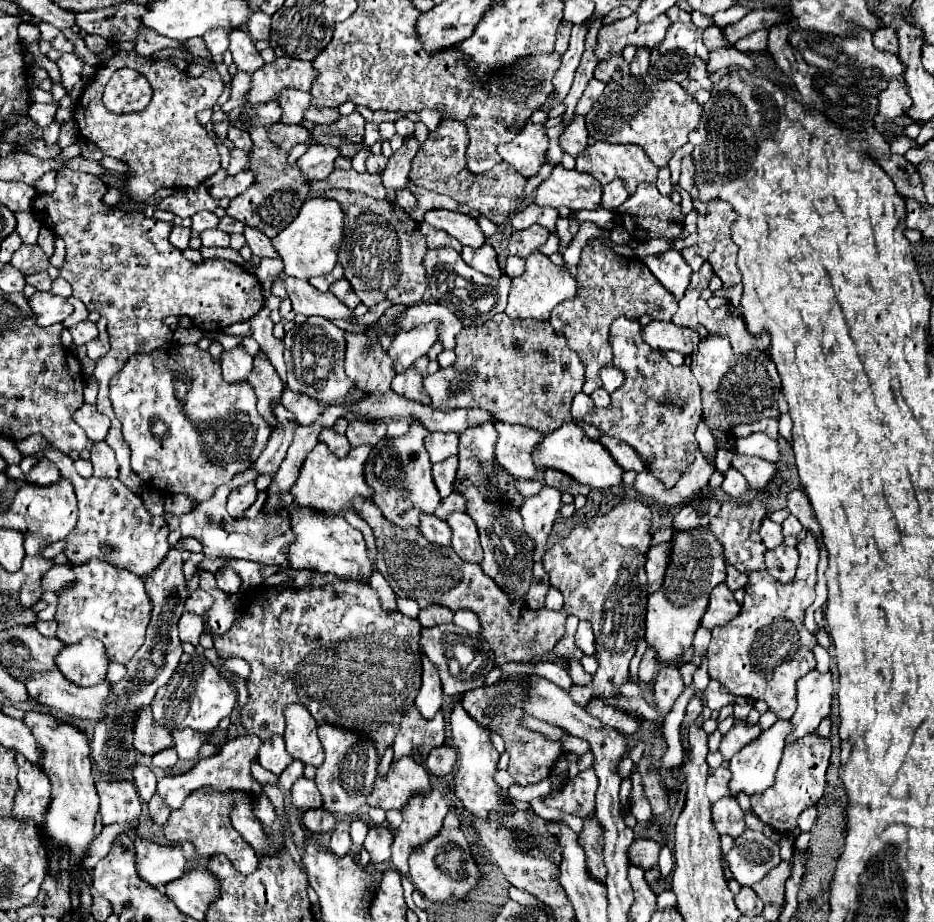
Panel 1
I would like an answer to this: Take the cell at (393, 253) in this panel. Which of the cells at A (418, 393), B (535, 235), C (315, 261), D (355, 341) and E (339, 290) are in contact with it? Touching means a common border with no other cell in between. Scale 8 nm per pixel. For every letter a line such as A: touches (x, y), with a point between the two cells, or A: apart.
A: apart
B: apart
C: touches (342, 221)
D: apart
E: touches (353, 288)

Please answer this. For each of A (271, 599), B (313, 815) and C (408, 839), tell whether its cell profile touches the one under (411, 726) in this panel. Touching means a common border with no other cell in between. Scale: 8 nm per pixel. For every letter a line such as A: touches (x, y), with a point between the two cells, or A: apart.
A: touches (407, 709)
B: apart
C: apart

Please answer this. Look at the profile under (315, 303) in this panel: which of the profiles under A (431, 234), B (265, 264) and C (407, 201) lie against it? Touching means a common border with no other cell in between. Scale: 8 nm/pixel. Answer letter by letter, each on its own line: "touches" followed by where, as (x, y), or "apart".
A: apart
B: touches (277, 274)
C: apart

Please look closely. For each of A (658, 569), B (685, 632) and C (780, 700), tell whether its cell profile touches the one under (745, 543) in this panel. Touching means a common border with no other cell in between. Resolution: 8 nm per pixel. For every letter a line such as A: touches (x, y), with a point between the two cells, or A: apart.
A: apart
B: touches (720, 543)
C: touches (757, 571)

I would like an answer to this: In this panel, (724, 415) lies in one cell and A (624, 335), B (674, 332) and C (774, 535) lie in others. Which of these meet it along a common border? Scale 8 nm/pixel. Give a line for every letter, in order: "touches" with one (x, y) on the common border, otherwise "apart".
A: touches (700, 396)
B: touches (696, 348)
C: apart

